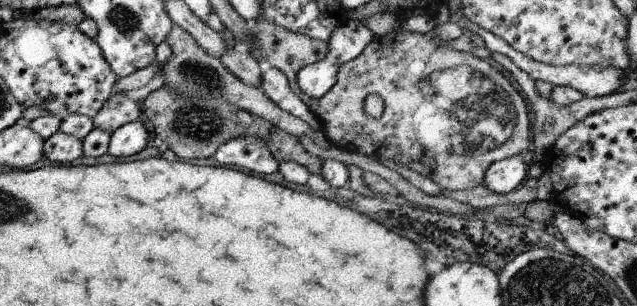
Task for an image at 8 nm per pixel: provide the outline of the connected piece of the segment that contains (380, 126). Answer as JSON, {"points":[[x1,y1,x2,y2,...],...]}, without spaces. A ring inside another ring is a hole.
{"points":[[261,20,252,23,250,38,250,54,256,61,265,60,285,74,290,90,320,118,324,136,334,147,369,156,378,162,392,160,394,164,402,164,426,176,442,189,453,191,483,185,484,174,494,162,519,153,528,154,531,149,531,112,520,92,514,89,500,70,487,60,480,59,477,53,458,52,448,48,445,43,440,44,434,29,417,34,399,28,384,36,375,35,358,58,338,68,335,84,322,97,307,96,300,88,297,76,306,66,326,58,326,43,290,32,274,22],[370,94,378,94,384,99,384,113,378,119,364,112,365,100]]}

